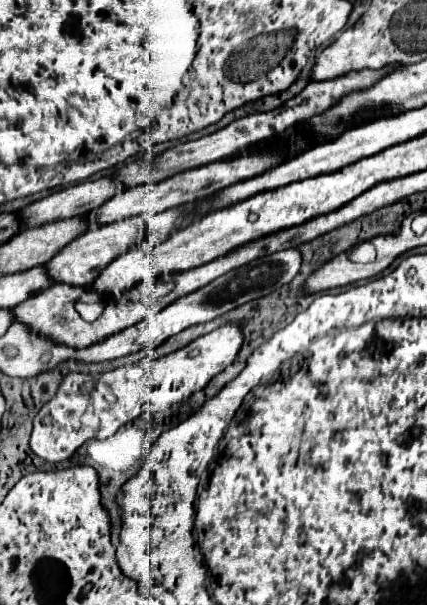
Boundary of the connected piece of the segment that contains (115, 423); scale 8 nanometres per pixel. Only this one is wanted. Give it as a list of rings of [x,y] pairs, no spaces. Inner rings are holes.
[[[227,322],[151,362],[143,360],[143,350],[140,350],[128,356],[127,365],[105,374],[69,372],[61,380],[55,396],[33,418],[31,450],[47,462],[61,462],[91,438],[107,438],[145,412],[153,414],[181,404],[191,394],[203,390],[213,376],[237,358],[243,340],[243,322]]]

